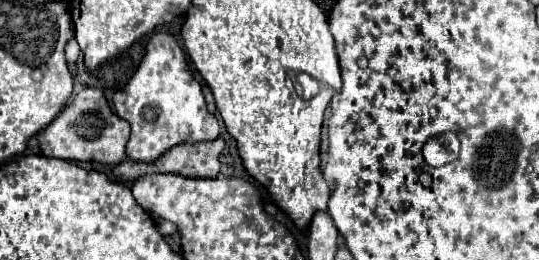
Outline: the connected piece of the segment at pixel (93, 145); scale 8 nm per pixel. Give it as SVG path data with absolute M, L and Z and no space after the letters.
M83 88L81 92L77 92L75 100L65 104L57 118L37 134L37 140L41 152L49 158L117 166L127 158L125 146L129 142L129 124L121 120L115 112L111 112L101 90Z

